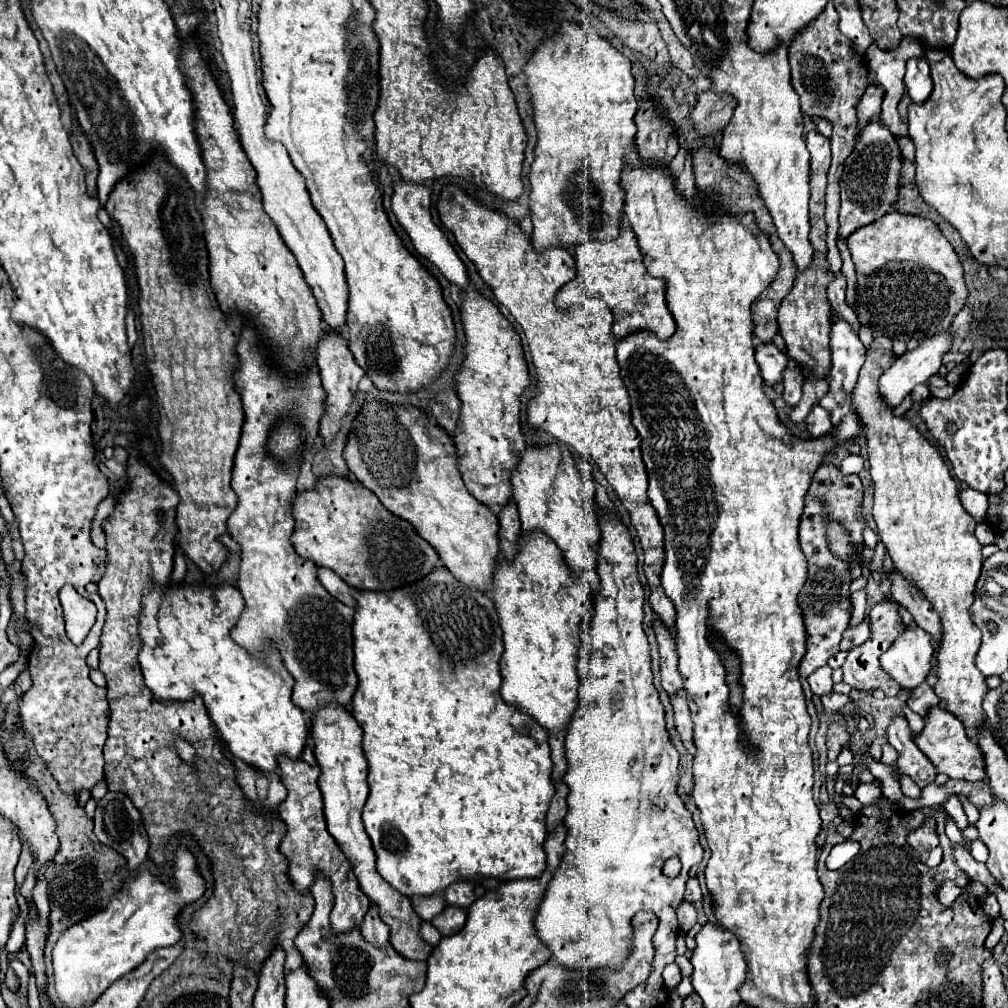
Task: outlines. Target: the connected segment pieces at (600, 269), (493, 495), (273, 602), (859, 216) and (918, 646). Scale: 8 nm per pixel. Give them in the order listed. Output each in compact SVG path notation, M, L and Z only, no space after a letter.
M622 225L616 241L586 241L582 245L576 245L576 265L578 275L570 281L570 285L566 285L566 289L556 295L556 305L562 311L566 311L570 305L578 305L582 295L590 295L602 299L614 313L614 335L618 339L624 339L638 331L650 331L656 333L658 339L666 341L676 333L676 321L668 311L664 299L664 283L662 279L648 275L642 263L642 251L630 227Z
M470 289L466 295L462 295L462 301L466 359L464 371L456 375L456 391L462 401L460 419L454 433L458 469L462 473L466 489L480 503L492 509L502 509L512 501L510 475L520 463L518 453L526 449L526 441L520 431L520 409L522 393L528 389L530 377L520 337L514 327L502 317L498 307Z
M242 331L242 339L238 343L238 355L240 355L240 369L236 373L236 389L242 395L244 403L244 425L242 425L242 437L240 447L234 457L234 469L232 469L232 489L238 495L238 505L234 513L228 519L228 531L234 537L234 541L242 547L242 563L240 563L240 579L238 589L244 597L244 613L238 621L238 627L232 631L234 641L240 643L260 659L262 651L270 649L272 645L278 649L284 667L294 677L294 705L300 709L308 709L312 715L316 715L322 707L336 703L344 707L346 711L352 709L352 697L358 689L358 677L354 671L354 641L352 641L352 625L354 625L354 609L346 607L338 599L334 599L320 583L318 567L302 557L292 547L292 533L294 533L294 517L292 517L292 501L296 497L296 479L298 479L298 467L278 467L270 455L266 455L266 435L270 433L270 427L274 425L274 419L282 419L282 415L292 409L296 411L298 419L304 423L306 431L306 447L302 451L300 461L310 453L316 437L318 437L318 419L322 411L322 381L318 379L318 367L306 375L306 381L300 389L286 387L266 363L262 363L262 355L258 355L258 347L254 347L254 335L250 331Z
M878 121L864 127L858 135L854 151L844 163L844 175L840 181L840 195L842 195L842 209L840 209L840 237L848 237L858 227L864 227L884 213L892 209L892 201L896 199L896 187L900 177L900 147L896 137L882 127Z
M906 627L904 635L880 657L880 665L902 689L912 691L930 675L932 659L934 647L930 635L920 627Z

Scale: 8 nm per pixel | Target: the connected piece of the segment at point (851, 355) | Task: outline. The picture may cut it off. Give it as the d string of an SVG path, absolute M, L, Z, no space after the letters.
M834 315L834 323L832 323L832 331L830 331L830 349L832 349L832 369L830 369L830 387L828 393L822 397L820 405L830 413L830 419L834 425L838 425L842 421L842 417L852 409L852 391L858 383L858 373L864 365L864 357L866 357L866 347L862 345L862 341L858 339L858 335L850 329L850 325L844 319L838 319Z

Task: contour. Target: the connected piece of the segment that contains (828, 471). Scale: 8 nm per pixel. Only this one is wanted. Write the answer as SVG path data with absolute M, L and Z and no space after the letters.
M822 465L814 473L814 479L805 495L804 513L800 519L800 547L808 559L808 577L798 595L798 605L802 609L804 625L806 625L806 653L800 661L798 673L808 677L818 667L826 665L826 661L840 651L840 639L844 629L852 619L850 611L850 583L852 569L848 561L838 561L830 551L830 543L826 537L826 525L830 521L840 523L848 535L850 545L858 551L864 547L862 525L856 521L856 509L862 503L862 483L858 475L844 475L836 465Z

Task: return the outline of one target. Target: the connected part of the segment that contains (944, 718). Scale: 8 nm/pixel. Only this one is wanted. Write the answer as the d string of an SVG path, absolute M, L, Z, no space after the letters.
M932 707L924 721L926 721L926 725L924 725L924 729L920 733L914 735L914 743L930 759L930 763L938 769L938 773L944 773L950 779L966 779L966 781L982 781L982 779L986 779L984 755L974 745L974 741L966 735L960 719L956 719L954 715L950 715L942 707Z

